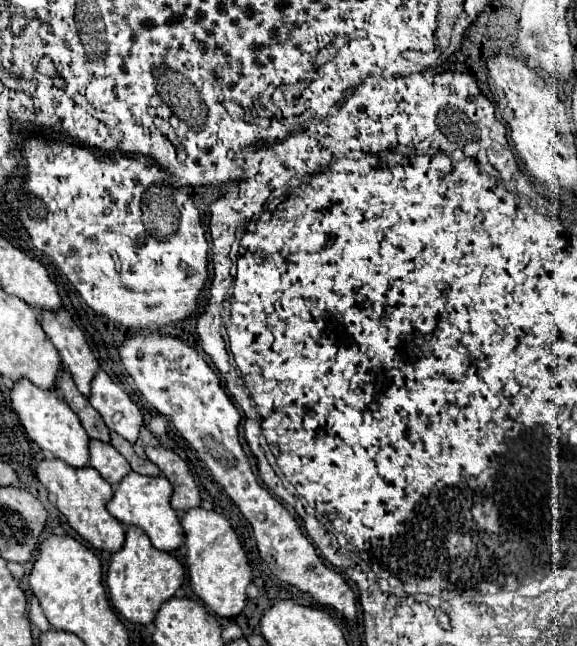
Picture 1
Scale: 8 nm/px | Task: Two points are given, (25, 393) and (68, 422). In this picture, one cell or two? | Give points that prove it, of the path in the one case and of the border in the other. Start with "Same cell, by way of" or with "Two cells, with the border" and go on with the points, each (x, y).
Same cell, by way of (28, 407), (63, 412)

